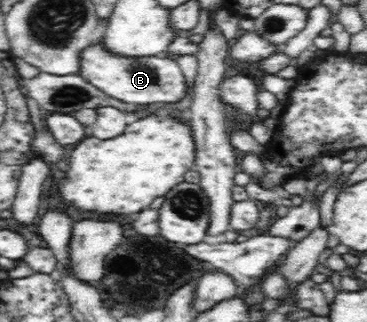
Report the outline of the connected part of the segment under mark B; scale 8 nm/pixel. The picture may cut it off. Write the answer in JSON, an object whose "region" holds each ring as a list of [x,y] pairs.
{"region":[[[99,42],[93,43],[82,52],[80,75],[93,86],[109,96],[131,105],[173,104],[189,98],[189,86],[178,62],[160,56],[147,56],[146,59],[120,59],[111,56]]]}

